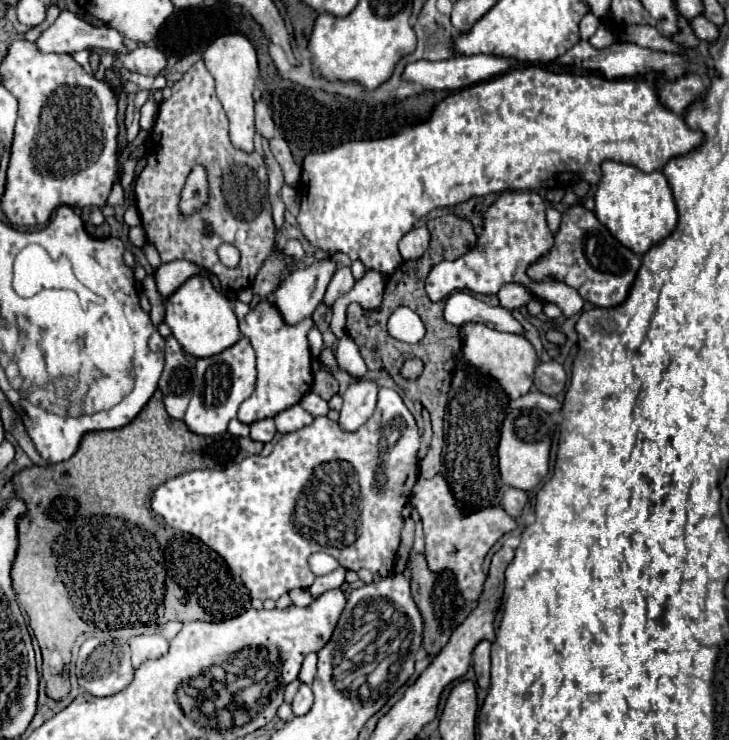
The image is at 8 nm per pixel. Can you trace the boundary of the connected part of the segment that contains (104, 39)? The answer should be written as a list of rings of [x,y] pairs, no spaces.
[[[62,11],[52,27],[48,27],[36,41],[44,53],[76,53],[84,49],[106,49],[112,53],[126,53],[122,35],[112,27],[92,27],[70,11]]]

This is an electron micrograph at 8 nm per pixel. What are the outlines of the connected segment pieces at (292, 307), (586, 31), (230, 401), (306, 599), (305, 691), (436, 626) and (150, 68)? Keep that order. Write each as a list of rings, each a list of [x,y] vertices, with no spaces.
[[[332,259],[314,261],[310,267],[290,271],[274,291],[274,307],[284,323],[296,325],[310,317],[320,305],[324,291],[336,271]]]
[[[588,13],[588,15],[580,21],[580,37],[582,37],[584,41],[588,41],[588,39],[594,35],[594,31],[598,29],[598,25],[600,25],[600,19],[594,17],[592,13]]]
[[[242,337],[230,349],[214,357],[196,361],[196,387],[182,421],[196,435],[220,435],[226,431],[230,419],[236,417],[240,403],[252,395],[254,385],[256,385],[256,357],[248,339]]]
[[[292,589],[290,591],[290,599],[292,599],[292,603],[296,607],[308,607],[314,601],[314,597],[310,595],[308,589]]]
[[[300,683],[298,693],[294,695],[294,701],[292,701],[292,711],[294,711],[294,715],[306,715],[306,713],[310,711],[312,703],[314,703],[312,689],[310,689],[306,683]]]
[[[412,555],[408,559],[408,569],[410,569],[412,595],[414,595],[414,601],[420,609],[420,613],[422,613],[422,617],[424,617],[424,649],[426,649],[426,655],[438,655],[440,649],[448,643],[452,631],[468,617],[466,601],[458,591],[454,573],[452,571],[442,571],[442,573],[430,571],[424,555]]]
[[[138,45],[138,49],[134,49],[126,55],[118,55],[118,59],[128,71],[140,73],[140,75],[156,77],[166,67],[164,55],[160,55],[160,51],[156,51],[156,47],[148,47],[148,45]]]

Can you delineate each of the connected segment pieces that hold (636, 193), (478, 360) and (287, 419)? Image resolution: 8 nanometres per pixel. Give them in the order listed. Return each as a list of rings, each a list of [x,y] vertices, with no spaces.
[[[604,161],[602,179],[596,189],[596,217],[608,231],[636,255],[644,255],[648,249],[664,241],[678,223],[678,211],[674,205],[672,189],[662,171],[644,173],[634,165]]]
[[[464,323],[462,325],[462,361],[474,365],[482,373],[492,375],[504,391],[508,391],[510,399],[524,397],[530,387],[534,385],[534,371],[538,367],[538,357],[534,347],[528,339],[520,339],[520,335],[508,335],[490,327],[484,327],[482,323]]]
[[[292,405],[290,409],[286,409],[286,411],[282,411],[282,413],[278,413],[276,417],[274,417],[274,421],[276,421],[276,429],[284,435],[284,433],[288,433],[288,431],[296,431],[296,429],[300,429],[300,427],[306,427],[308,423],[312,423],[312,415],[310,413],[306,413],[300,405]]]

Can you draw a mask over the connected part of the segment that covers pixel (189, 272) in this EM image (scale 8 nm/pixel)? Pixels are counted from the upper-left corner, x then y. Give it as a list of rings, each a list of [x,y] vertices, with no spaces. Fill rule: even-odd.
[[[172,261],[172,263],[164,263],[160,265],[160,269],[154,273],[154,279],[156,279],[156,285],[158,285],[158,291],[164,299],[168,299],[184,281],[188,281],[190,277],[194,275],[206,275],[212,285],[216,287],[216,291],[222,293],[222,287],[220,287],[220,281],[214,273],[208,273],[204,271],[202,267],[198,267],[196,263],[192,261]]]

